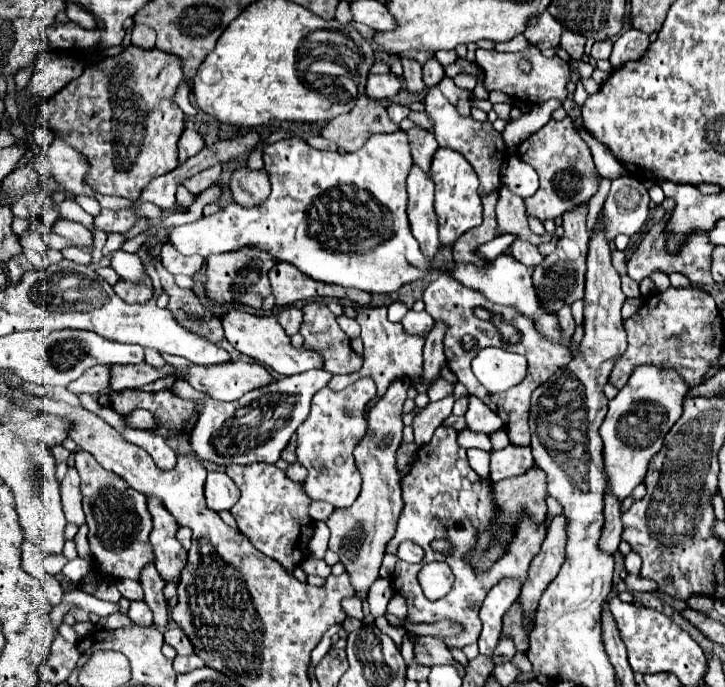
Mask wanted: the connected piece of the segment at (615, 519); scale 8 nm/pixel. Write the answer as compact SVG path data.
M608 493L604 497L604 531L600 537L600 551L608 551L610 555L618 549L622 533L622 521L620 521L620 501Z

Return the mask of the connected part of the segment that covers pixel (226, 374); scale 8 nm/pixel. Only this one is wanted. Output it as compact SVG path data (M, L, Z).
M230 361L222 365L212 365L212 367L192 365L186 375L186 381L194 389L204 391L212 399L234 401L252 389L274 383L276 379L260 363Z

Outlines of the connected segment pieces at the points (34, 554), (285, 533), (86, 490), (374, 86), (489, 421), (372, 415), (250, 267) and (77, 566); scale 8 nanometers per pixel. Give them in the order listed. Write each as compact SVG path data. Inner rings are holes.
M24 540L21 545L21 567L28 574L32 575L42 585L42 581L57 581L56 579L48 579L48 576L52 578L55 575L48 575L44 571L44 555L41 550L30 541Z
M268 463L228 465L226 475L240 489L240 499L230 513L236 517L240 533L264 555L276 559L286 571L292 571L308 557L308 541L314 535L314 521L308 515L310 499L300 489L300 483L290 481L284 471Z
M86 451L76 453L76 469L82 477L82 495L84 495L84 513L86 525L90 527L88 541L94 559L102 565L102 577L108 579L138 579L140 569L146 563L154 561L152 545L148 535L152 531L152 517L146 505L146 497L138 491L132 491L124 479L104 471L92 455Z
M392 73L388 75L370 75L366 83L366 95L370 99L382 101L382 99L392 99L400 91L400 79Z
M474 395L468 397L466 425L470 431L482 431L482 433L492 433L492 431L504 429L504 421L494 411L490 411L482 399L476 399Z
M408 379L394 381L386 395L374 405L368 413L368 433L356 447L356 465L362 473L362 493L348 509L334 509L326 525L330 527L330 551L334 551L346 571L350 573L350 581L356 589L356 595L364 597L368 587L378 579L378 571L384 557L384 547L392 539L396 531L398 517L402 513L404 501L398 483L396 471L396 449L402 441L402 405L406 401L406 391L410 387Z
M244 247L240 251L224 253L224 255L210 255L208 259L208 297L216 303L242 303L260 309L264 299L270 295L270 283L268 283L268 271L276 265L276 259L268 255L268 251L256 251L254 247Z
M76 557L74 561L68 561L68 563L64 565L62 573L64 573L74 585L78 585L78 581L80 581L90 569L92 569L92 565L90 565L88 559L80 559L80 557Z

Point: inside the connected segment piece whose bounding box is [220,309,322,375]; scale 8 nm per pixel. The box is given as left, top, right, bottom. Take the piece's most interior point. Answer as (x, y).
(262, 338)

